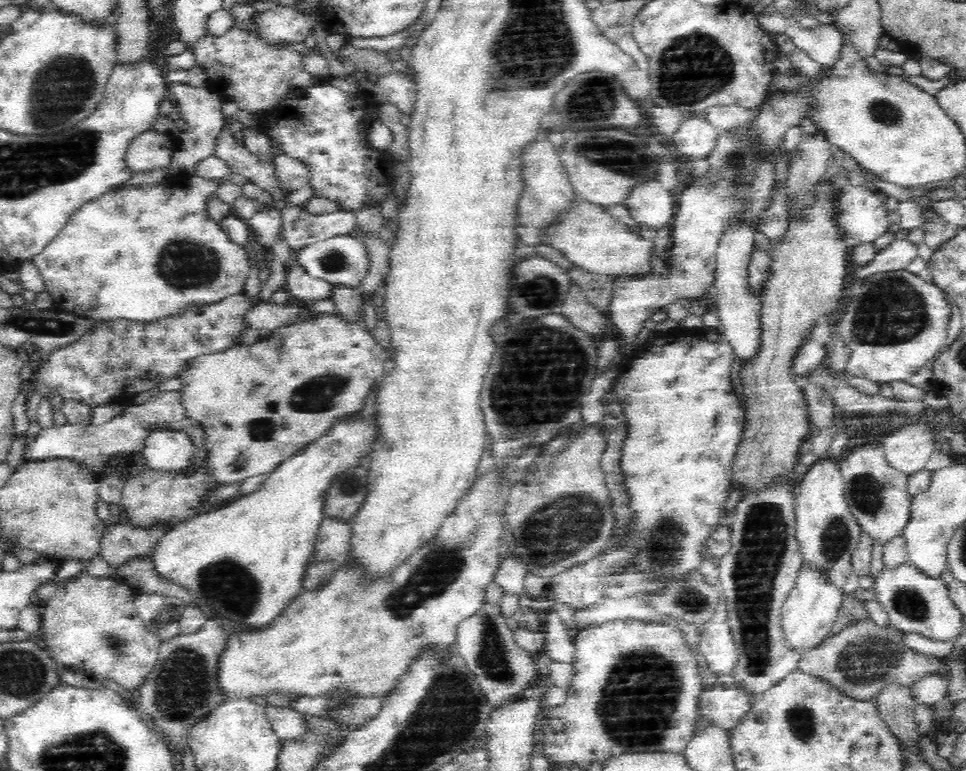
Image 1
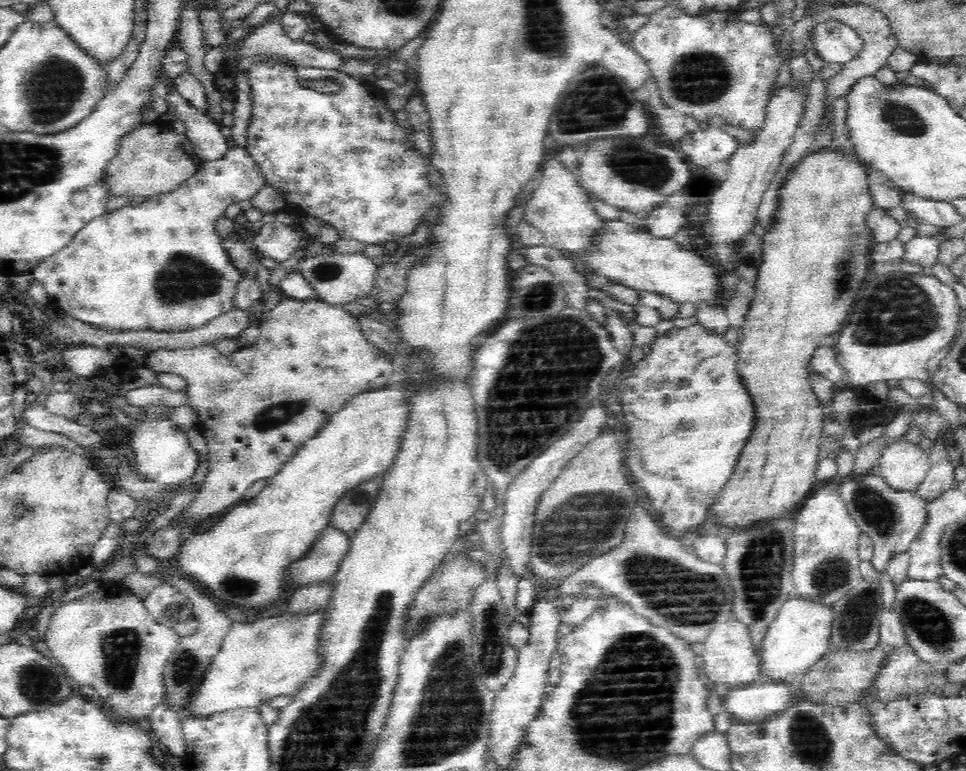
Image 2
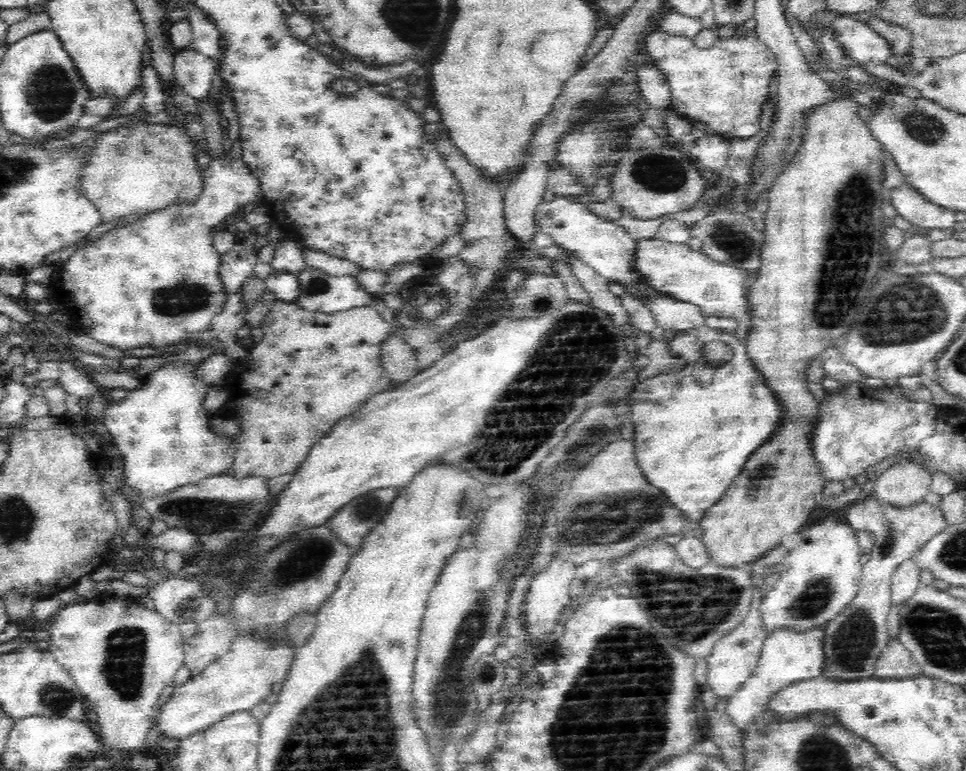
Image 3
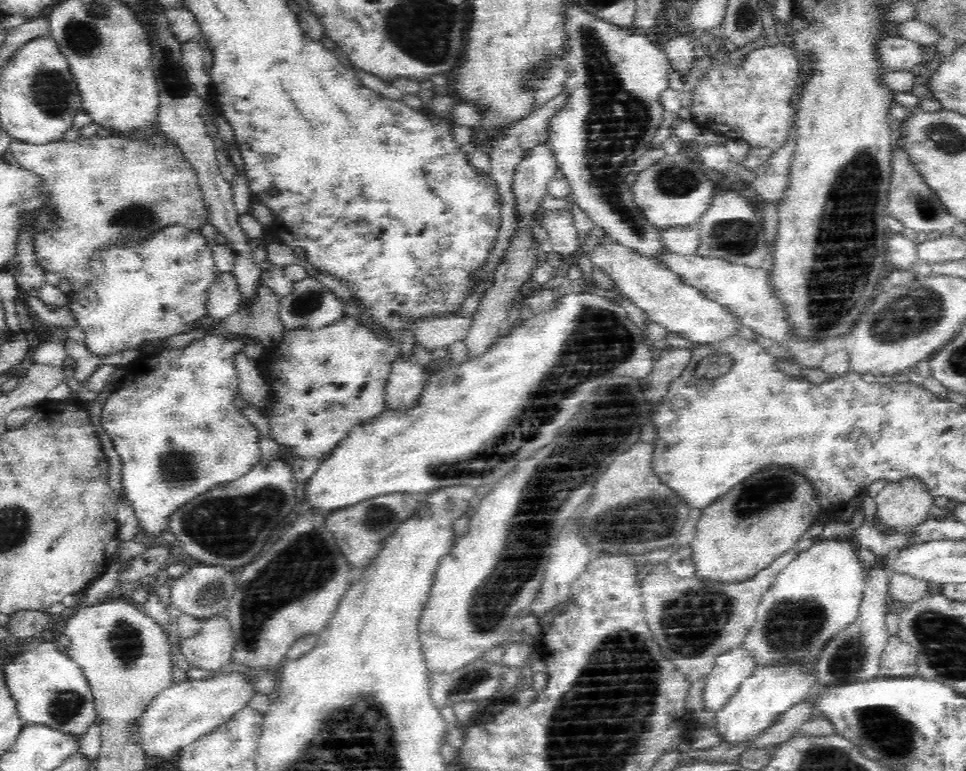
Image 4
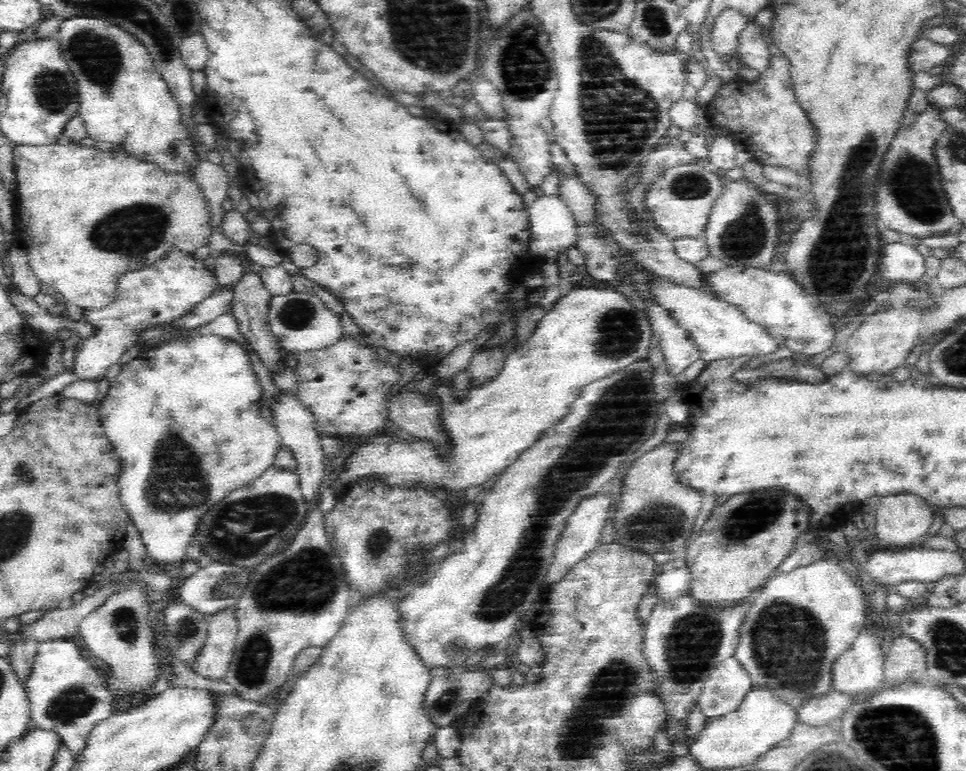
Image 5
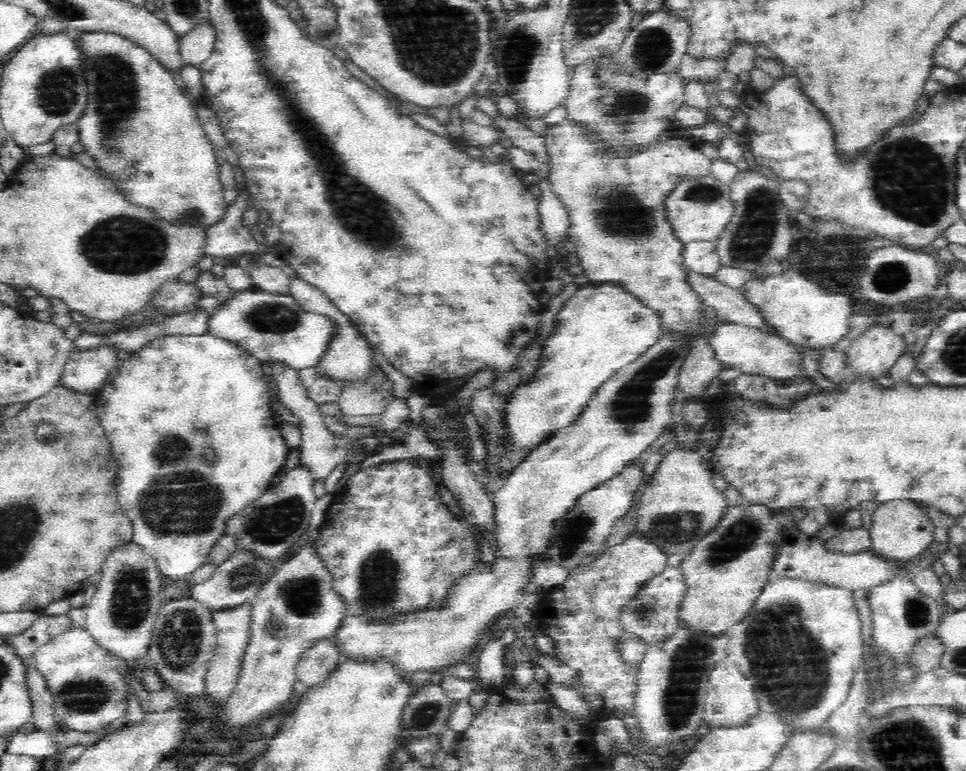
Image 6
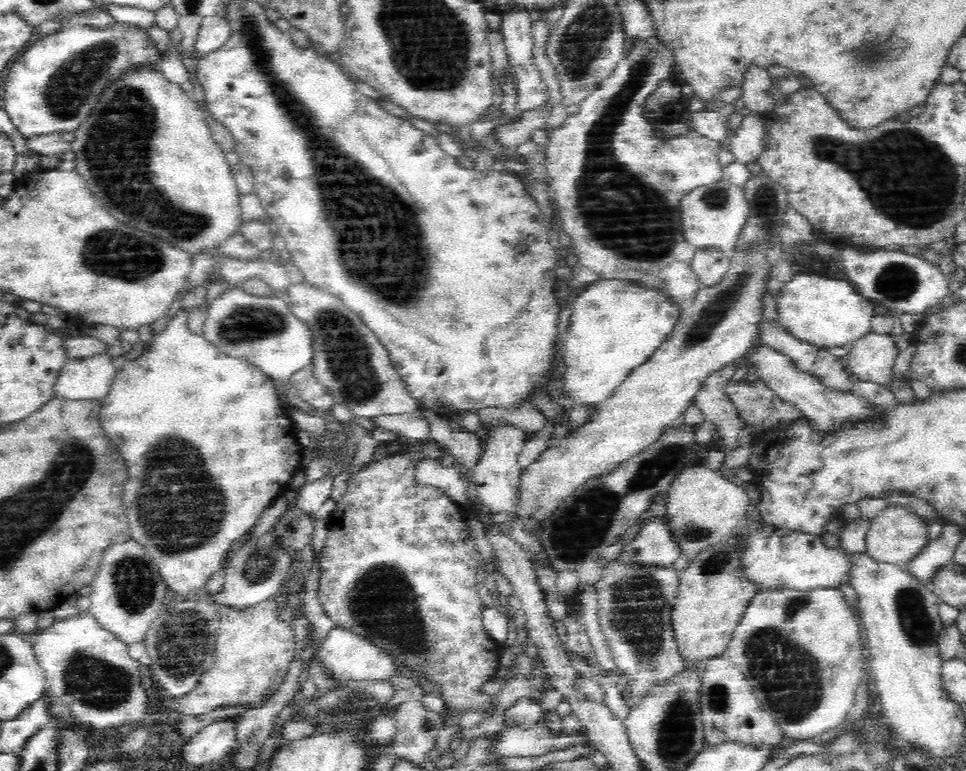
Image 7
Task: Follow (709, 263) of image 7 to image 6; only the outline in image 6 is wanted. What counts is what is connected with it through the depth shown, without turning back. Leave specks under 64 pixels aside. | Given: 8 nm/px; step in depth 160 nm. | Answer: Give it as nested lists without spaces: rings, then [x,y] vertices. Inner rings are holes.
[[[699,240],[683,243],[683,267],[698,274],[715,276],[721,268],[720,256],[716,254],[715,242]]]

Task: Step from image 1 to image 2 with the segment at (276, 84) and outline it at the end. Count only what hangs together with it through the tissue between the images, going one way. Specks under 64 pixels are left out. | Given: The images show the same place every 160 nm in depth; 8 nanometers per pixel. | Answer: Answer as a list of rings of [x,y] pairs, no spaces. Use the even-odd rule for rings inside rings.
[[[198,8],[199,22],[202,23],[202,30],[205,33],[204,42],[209,44],[210,48],[219,48],[224,50],[224,63],[220,70],[224,70],[226,74],[232,76],[232,80],[236,80],[236,73],[230,71],[235,68],[237,72],[243,74],[244,79],[248,79],[248,72],[254,66],[262,65],[274,61],[274,63],[282,63],[282,65],[293,66],[294,68],[316,68],[316,69],[336,69],[342,66],[345,59],[342,55],[336,53],[332,48],[320,48],[313,43],[306,43],[302,40],[292,40],[288,38],[279,23],[279,18],[284,14],[285,9],[275,9],[274,13],[267,20],[260,24],[256,30],[247,35],[240,35],[238,32],[228,34],[220,29],[219,18],[221,13],[214,9]]]

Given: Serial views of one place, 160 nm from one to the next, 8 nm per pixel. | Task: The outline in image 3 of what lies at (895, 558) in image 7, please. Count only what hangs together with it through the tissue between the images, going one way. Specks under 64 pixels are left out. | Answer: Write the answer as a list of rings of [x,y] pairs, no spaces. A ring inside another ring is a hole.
[[[900,458],[888,470],[875,475],[873,494],[892,505],[913,505],[930,492],[931,474],[918,460]]]

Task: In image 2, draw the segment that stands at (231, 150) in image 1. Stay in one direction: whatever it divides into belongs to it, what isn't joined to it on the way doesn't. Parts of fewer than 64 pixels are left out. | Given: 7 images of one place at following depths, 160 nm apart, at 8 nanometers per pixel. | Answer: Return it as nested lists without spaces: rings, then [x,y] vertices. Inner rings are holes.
[[[175,87],[170,90],[165,98],[168,104],[174,107],[179,120],[185,124],[185,135],[192,141],[200,160],[220,160],[230,152],[228,139],[226,135],[222,134],[221,122],[212,120],[188,104],[186,99],[177,93]]]

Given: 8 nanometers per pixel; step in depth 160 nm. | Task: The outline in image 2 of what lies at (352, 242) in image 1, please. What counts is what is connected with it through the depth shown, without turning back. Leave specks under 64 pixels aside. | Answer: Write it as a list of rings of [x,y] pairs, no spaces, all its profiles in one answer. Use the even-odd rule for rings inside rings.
[[[332,252],[332,254],[316,254],[306,258],[300,264],[299,273],[301,273],[311,286],[317,291],[317,299],[326,301],[334,306],[344,306],[348,304],[349,308],[355,307],[355,300],[368,296],[374,288],[377,269],[379,268],[377,260],[368,258],[362,252]]]

